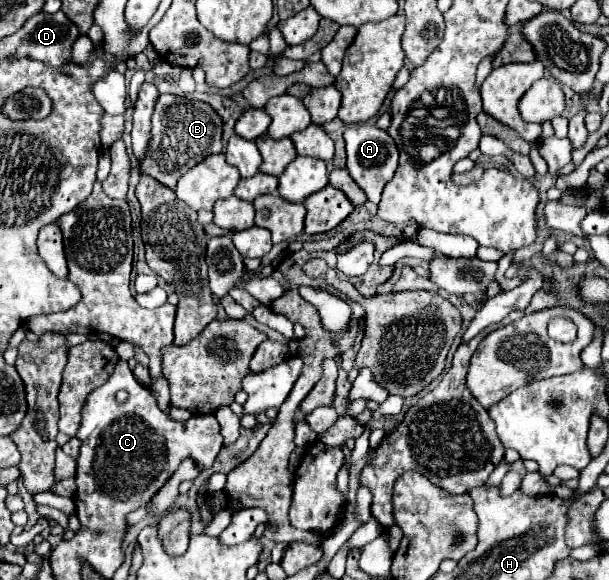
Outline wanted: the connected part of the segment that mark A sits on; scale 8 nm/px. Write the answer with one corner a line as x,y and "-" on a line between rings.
368,123
356,125
350,131
344,131
344,139
346,139
346,153
348,153
346,169
350,177
368,195
368,201
378,205
384,185
392,179
398,167
398,149
394,145
394,139
386,131
378,129
376,125
368,125

